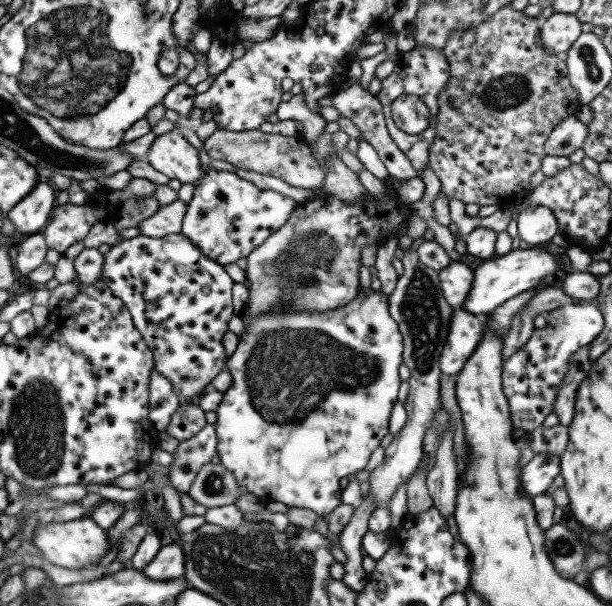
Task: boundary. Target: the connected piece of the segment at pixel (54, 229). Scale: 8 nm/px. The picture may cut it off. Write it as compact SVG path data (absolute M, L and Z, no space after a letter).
M131 178L128 184L121 190L110 190L106 195L102 192L95 195L96 202L94 203L77 205L68 202L62 205L57 204L56 208L53 209L53 213L50 214L50 219L46 226L40 232L44 237L46 248L52 248L59 252L59 254L62 254L75 241L83 240L89 232L91 225L95 222L105 218L111 219L115 208L121 205L125 199L129 199L129 197L149 197L149 195L154 195L156 188L157 184L153 184L149 180Z

